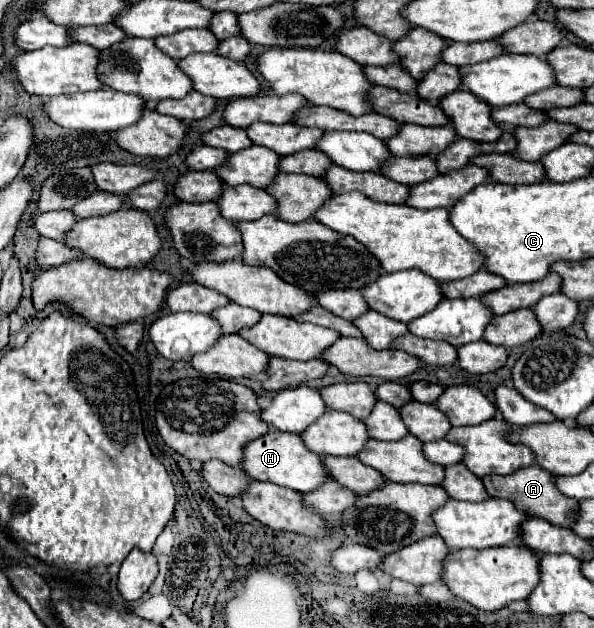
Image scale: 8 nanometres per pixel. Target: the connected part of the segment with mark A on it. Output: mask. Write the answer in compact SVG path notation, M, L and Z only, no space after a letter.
M534 464L528 468L520 468L514 474L508 476L486 476L484 486L488 490L488 494L492 498L504 498L514 502L518 508L526 510L532 516L544 518L556 526L566 526L570 528L576 522L576 512L578 512L578 502L574 502L572 498L566 498L556 486L554 486L554 478L552 474L548 474L548 470L544 470L542 466Z

